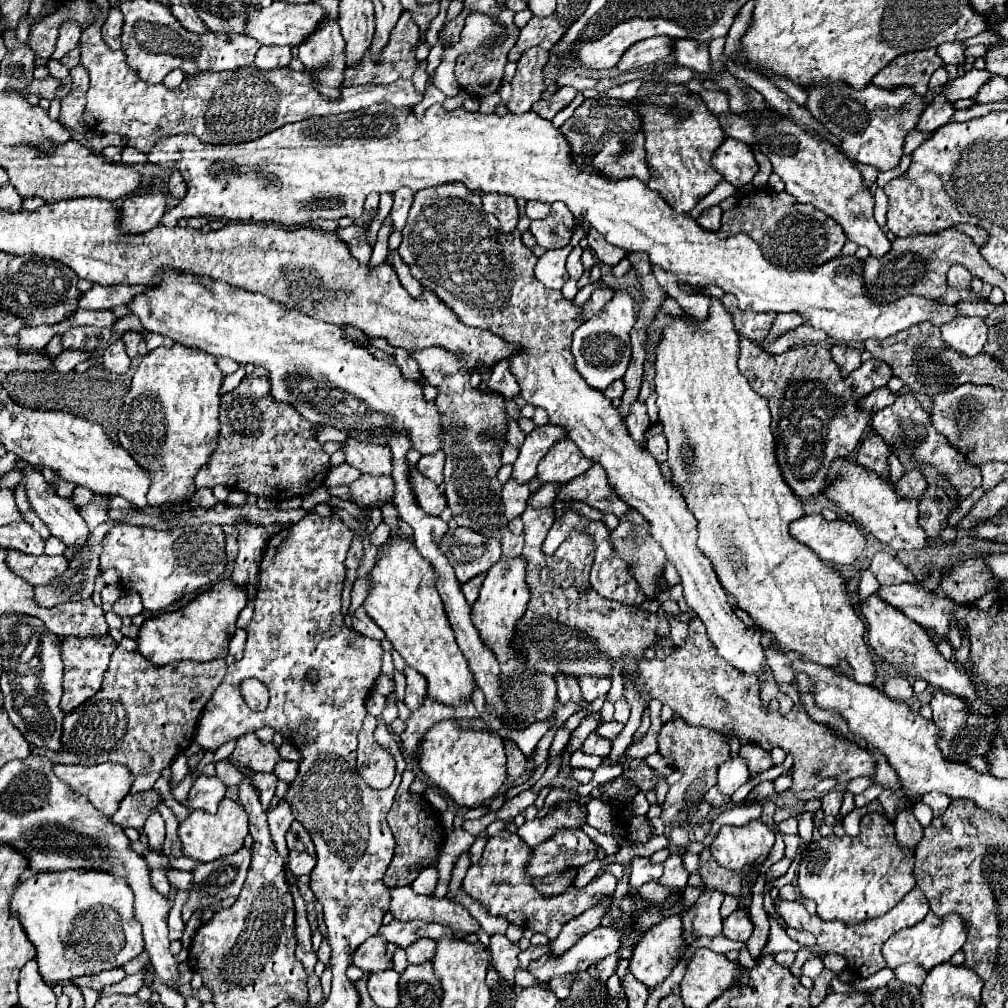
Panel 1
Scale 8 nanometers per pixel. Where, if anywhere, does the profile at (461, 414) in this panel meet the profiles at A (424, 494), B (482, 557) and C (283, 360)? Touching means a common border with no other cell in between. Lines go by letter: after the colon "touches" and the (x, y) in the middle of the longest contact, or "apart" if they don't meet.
A: touches (445, 498)
B: touches (485, 535)
C: touches (441, 424)

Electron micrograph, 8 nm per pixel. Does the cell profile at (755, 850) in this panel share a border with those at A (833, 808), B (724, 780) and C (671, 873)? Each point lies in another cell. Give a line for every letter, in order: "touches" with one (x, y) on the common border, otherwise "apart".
A: apart
B: apart
C: apart

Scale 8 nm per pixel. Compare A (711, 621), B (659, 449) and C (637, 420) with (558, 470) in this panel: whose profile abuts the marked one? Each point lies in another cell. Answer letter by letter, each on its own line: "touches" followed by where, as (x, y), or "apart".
A: touches (580, 450)
B: apart
C: apart

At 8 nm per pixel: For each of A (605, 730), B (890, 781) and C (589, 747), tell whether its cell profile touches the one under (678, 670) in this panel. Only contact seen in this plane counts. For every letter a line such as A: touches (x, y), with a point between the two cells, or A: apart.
A: touches (619, 733)
B: touches (875, 761)
C: touches (610, 748)

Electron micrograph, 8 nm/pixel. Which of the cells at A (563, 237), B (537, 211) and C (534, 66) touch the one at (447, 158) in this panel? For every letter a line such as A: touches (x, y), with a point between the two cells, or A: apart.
A: touches (566, 206)
B: touches (540, 201)
C: touches (520, 114)

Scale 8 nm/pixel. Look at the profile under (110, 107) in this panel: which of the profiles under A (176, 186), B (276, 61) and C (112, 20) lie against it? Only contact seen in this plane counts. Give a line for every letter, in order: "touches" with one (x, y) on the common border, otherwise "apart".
A: apart
B: touches (268, 69)
C: touches (104, 41)

